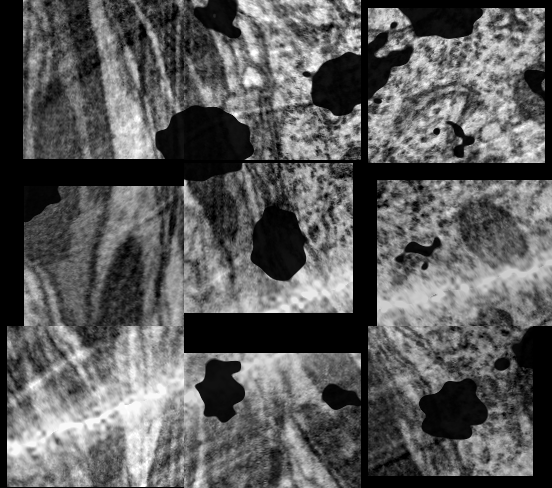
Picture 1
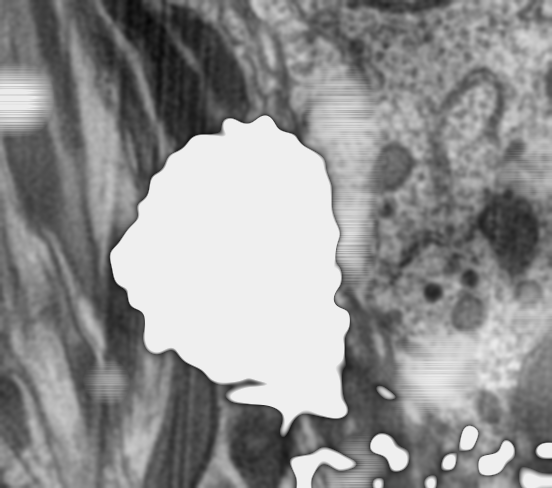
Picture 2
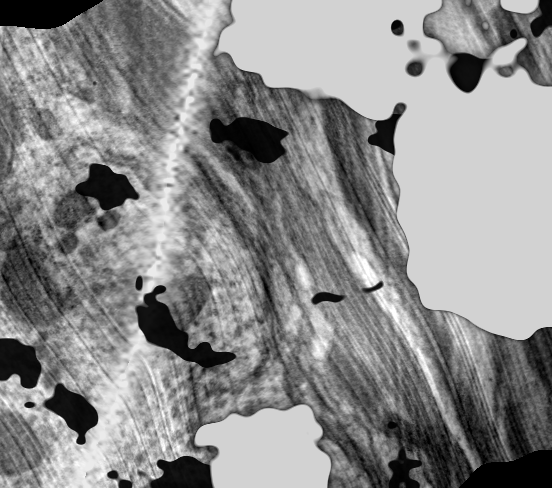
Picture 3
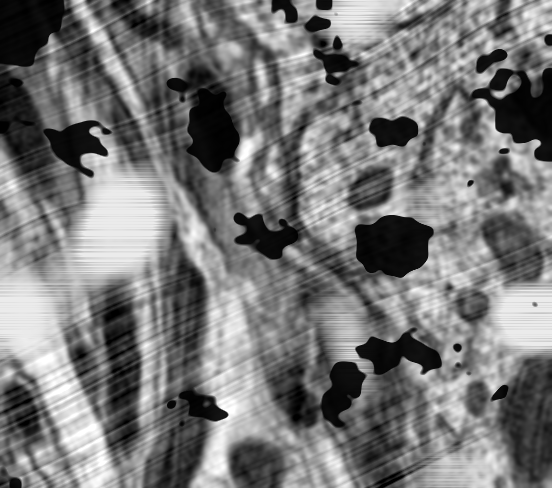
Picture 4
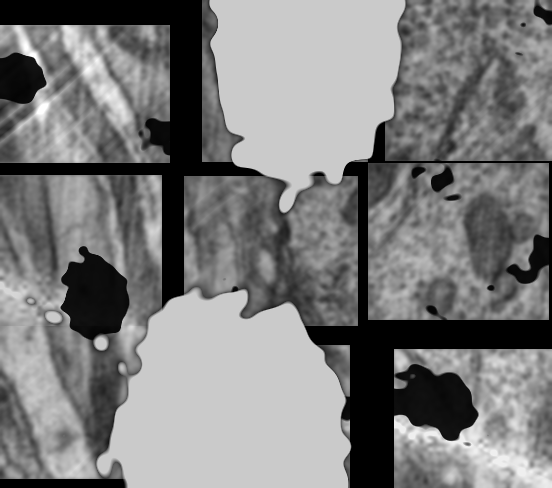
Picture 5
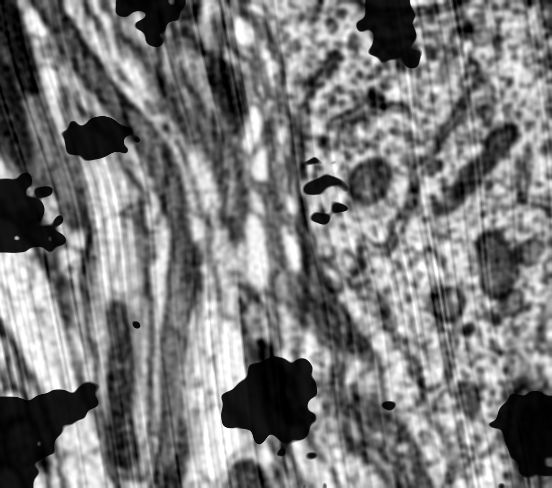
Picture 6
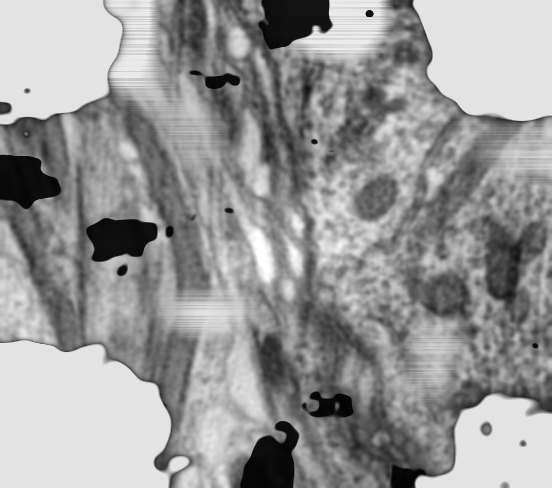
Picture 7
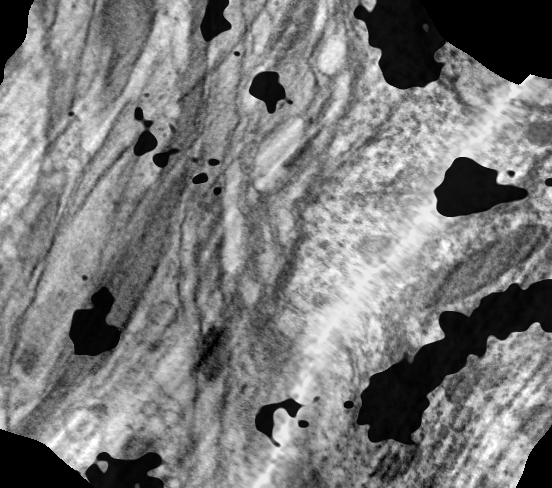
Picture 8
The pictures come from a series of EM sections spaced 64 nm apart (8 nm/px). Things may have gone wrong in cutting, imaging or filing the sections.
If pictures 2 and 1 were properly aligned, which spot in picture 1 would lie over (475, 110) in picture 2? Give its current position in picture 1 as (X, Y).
(439, 122)

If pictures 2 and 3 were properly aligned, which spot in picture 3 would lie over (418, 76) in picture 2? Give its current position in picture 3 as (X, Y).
(143, 418)

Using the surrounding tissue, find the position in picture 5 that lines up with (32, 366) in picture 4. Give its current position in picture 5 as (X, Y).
(12, 366)

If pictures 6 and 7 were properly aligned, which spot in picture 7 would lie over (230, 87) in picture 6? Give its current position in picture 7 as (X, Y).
(230, 98)

